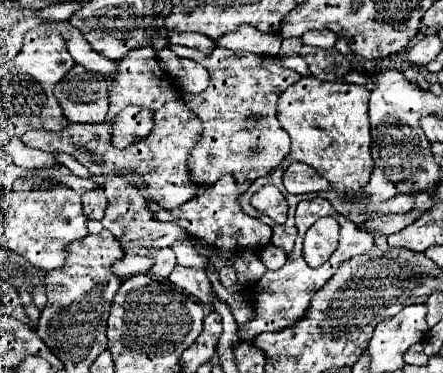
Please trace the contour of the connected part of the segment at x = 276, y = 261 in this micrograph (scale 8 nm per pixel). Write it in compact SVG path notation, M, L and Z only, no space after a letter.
M267 244L267 246L259 252L259 256L263 258L263 262L265 262L265 266L267 266L269 270L281 268L281 266L285 264L285 258L287 258L287 254L285 254L281 248L273 246L273 244Z

